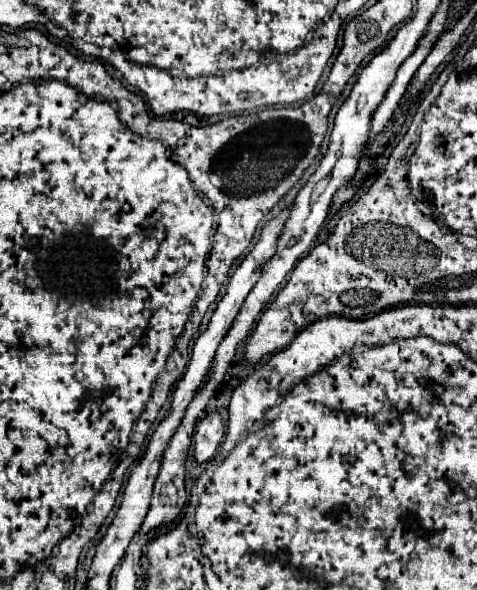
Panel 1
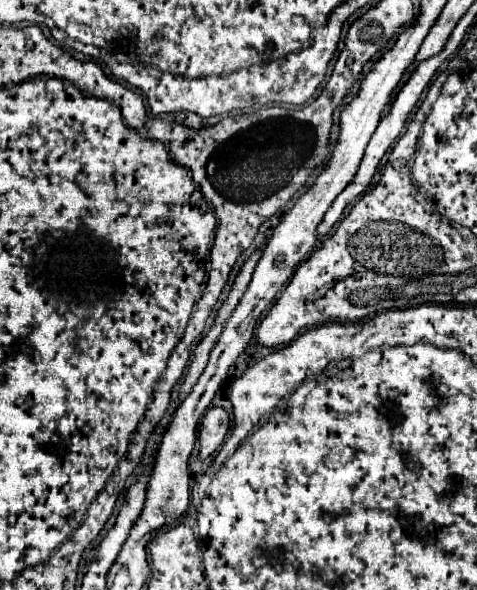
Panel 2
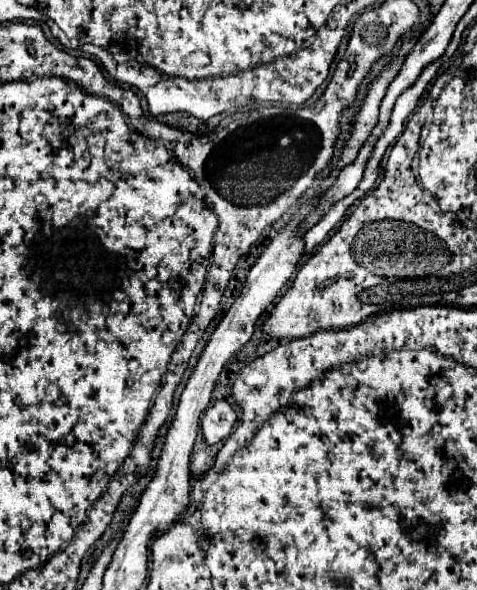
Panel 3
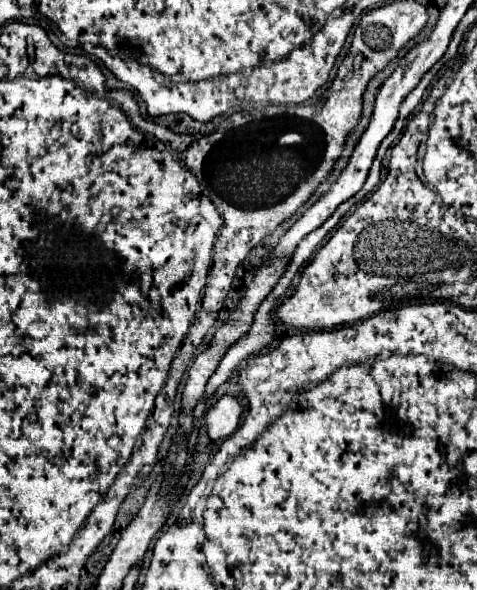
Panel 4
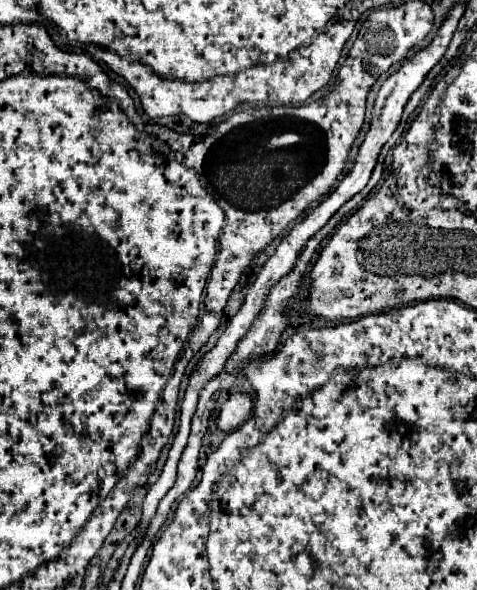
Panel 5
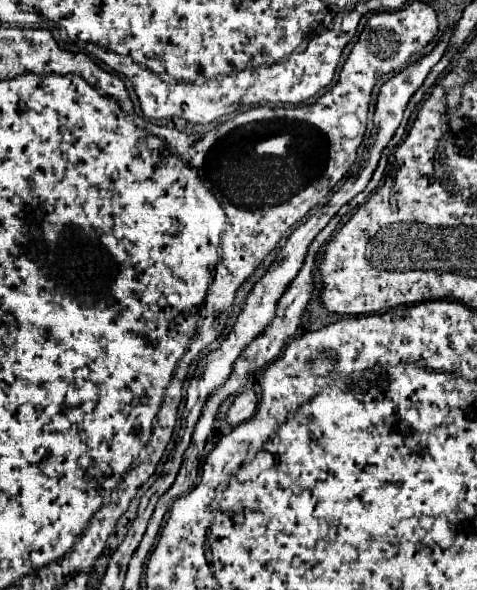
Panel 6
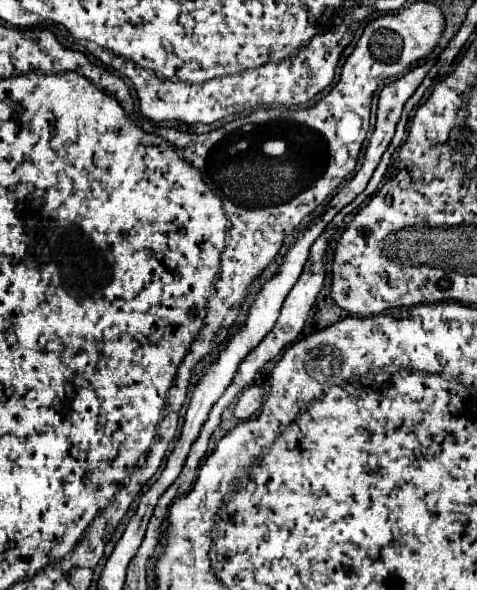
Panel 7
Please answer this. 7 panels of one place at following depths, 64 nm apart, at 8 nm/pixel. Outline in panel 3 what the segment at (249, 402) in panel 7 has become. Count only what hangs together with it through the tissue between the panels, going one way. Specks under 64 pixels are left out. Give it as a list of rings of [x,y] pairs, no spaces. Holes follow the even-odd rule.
[[[228,400],[214,402],[202,416],[202,434],[208,446],[226,440],[236,424],[236,412]]]

